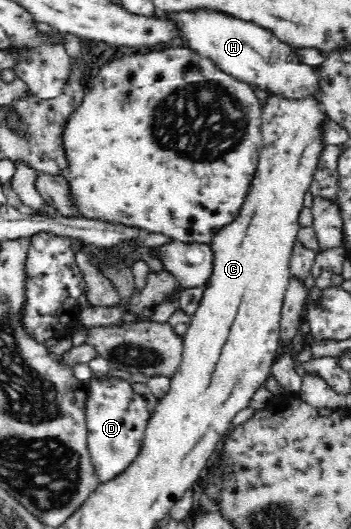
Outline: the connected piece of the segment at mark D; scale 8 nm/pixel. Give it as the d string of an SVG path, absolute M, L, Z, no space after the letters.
M95 375L85 384L87 448L97 476L105 482L119 476L139 456L148 422L155 415L159 399L150 391L135 393L132 383L123 377Z

